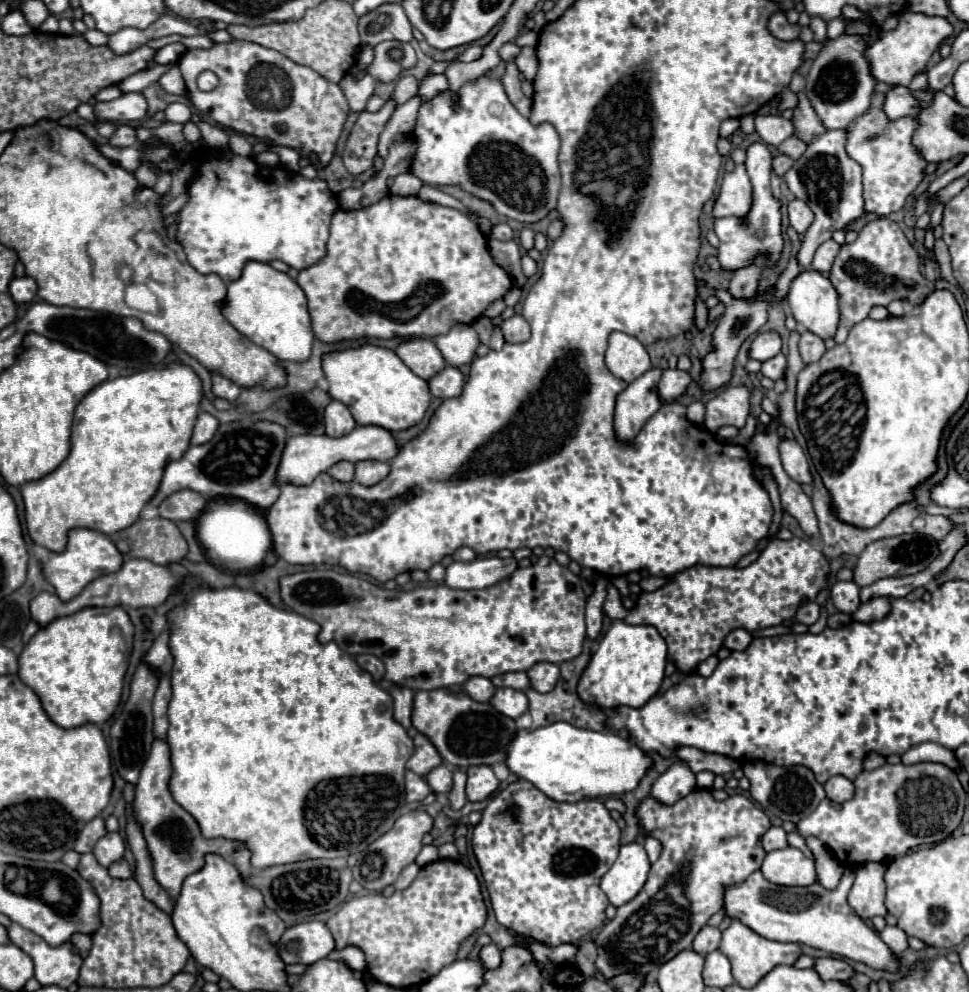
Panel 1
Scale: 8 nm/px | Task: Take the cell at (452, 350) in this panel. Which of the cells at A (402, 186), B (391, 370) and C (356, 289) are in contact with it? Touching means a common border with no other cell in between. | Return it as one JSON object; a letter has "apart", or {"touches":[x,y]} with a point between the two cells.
{"A":"apart","B":"apart","C":{"touches":[451,327]}}

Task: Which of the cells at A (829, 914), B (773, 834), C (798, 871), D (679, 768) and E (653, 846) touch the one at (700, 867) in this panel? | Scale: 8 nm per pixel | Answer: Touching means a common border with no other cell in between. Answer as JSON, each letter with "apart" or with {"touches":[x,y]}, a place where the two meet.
{"A":{"touches":[734,884]},"B":{"touches":[761,839]},"C":{"touches":[763,861]},"D":{"touches":[672,802]},"E":{"touches":[659,842]}}

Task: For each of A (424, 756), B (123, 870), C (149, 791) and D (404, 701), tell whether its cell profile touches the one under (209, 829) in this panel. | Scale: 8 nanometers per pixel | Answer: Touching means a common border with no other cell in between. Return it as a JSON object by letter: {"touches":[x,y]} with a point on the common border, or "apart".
{"A":{"touches":[411,755]},"B":"apart","C":{"touches":[195,818]},"D":{"touches":[393,712]}}

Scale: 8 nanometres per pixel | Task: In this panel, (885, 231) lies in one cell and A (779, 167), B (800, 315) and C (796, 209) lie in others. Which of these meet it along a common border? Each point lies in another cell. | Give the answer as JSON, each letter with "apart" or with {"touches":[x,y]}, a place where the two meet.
{"A":"apart","B":{"touches":[838,301]},"C":"apart"}

